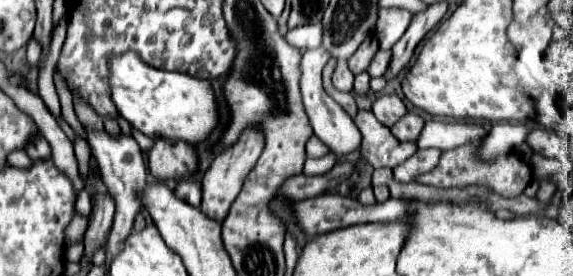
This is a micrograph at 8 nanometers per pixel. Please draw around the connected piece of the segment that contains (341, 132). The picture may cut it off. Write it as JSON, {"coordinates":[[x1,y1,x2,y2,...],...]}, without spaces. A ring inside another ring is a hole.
{"coordinates":[[317,47,317,49,311,49,303,55,303,61,301,61,301,93,303,93,303,105,305,105,305,111,307,111,307,117,311,121,311,127,315,131,315,135,335,153,335,155,347,155,351,153,353,149,359,147,361,143,361,133,357,129,357,125,353,123,353,119,349,117,349,113,345,113,345,109,341,109,337,105,337,101,327,95,327,91,323,89,323,81,321,81,321,73,323,73,323,67,327,65,329,61,329,51,325,47]]}

